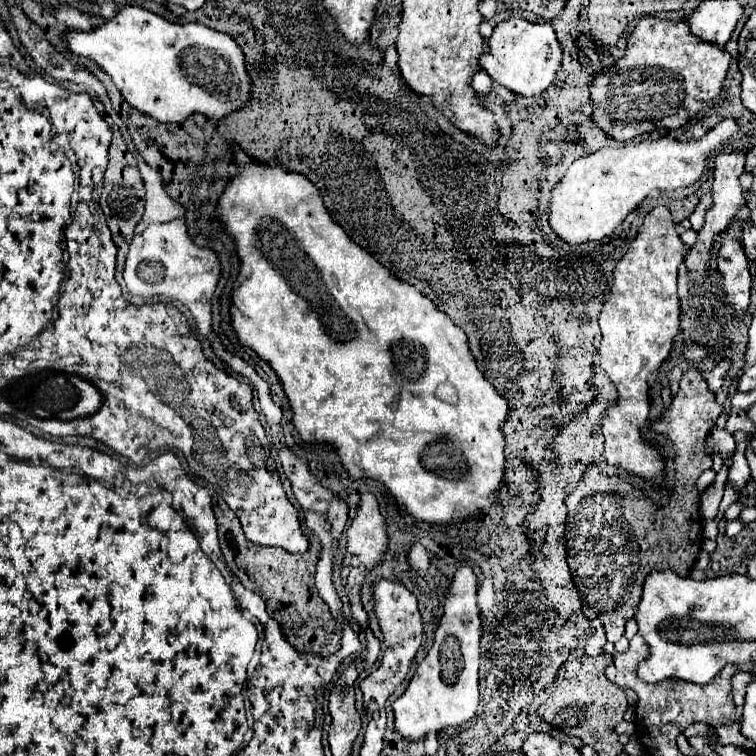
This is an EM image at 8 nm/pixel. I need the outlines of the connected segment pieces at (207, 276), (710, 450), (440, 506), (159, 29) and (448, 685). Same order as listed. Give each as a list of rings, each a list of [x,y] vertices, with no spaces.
[[[177,218],[177,220],[171,220],[167,224],[147,226],[147,230],[137,234],[133,238],[131,246],[129,246],[129,254],[127,254],[127,262],[125,262],[125,272],[123,272],[123,280],[125,280],[125,284],[127,284],[131,294],[143,296],[143,298],[159,296],[159,298],[167,298],[167,300],[179,300],[179,302],[183,302],[191,310],[191,314],[197,320],[198,332],[201,332],[201,335],[210,341],[213,352],[229,368],[233,368],[237,374],[243,376],[244,373],[245,380],[255,388],[259,402],[261,402],[261,414],[269,422],[272,437],[277,438],[281,426],[282,409],[273,404],[268,383],[249,364],[239,362],[239,356],[235,358],[233,354],[229,354],[211,328],[211,298],[213,298],[213,292],[217,288],[219,278],[221,278],[219,256],[213,250],[201,248],[201,246],[197,246],[191,240],[191,236],[187,234],[185,218]]]
[[[713,426],[711,432],[705,438],[705,454],[713,456],[719,454],[723,458],[723,464],[727,468],[731,468],[733,464],[733,456],[735,456],[735,438],[731,432],[727,432],[725,428],[717,428]]]
[[[241,166],[239,174],[227,184],[225,192],[219,198],[217,218],[235,238],[241,256],[241,272],[233,288],[231,306],[233,330],[245,346],[255,350],[277,372],[293,408],[293,426],[299,430],[301,438],[305,442],[323,440],[333,444],[353,480],[373,478],[383,482],[391,490],[395,500],[403,504],[407,512],[417,520],[435,524],[455,524],[469,518],[471,514],[483,514],[485,510],[489,510],[493,506],[493,502],[489,502],[489,494],[501,486],[505,474],[505,438],[499,426],[505,422],[509,406],[507,400],[499,396],[491,382],[487,382],[479,372],[473,354],[469,352],[467,336],[463,334],[463,330],[455,328],[447,314],[439,312],[427,296],[419,294],[413,286],[395,280],[387,268],[379,266],[379,262],[375,262],[375,258],[367,254],[367,250],[351,242],[351,238],[343,234],[343,228],[331,222],[331,216],[327,214],[321,202],[321,192],[301,174],[279,170],[279,166]]]
[[[123,6],[113,20],[93,32],[67,32],[63,36],[75,56],[95,60],[121,90],[129,106],[155,118],[163,124],[181,124],[193,114],[203,114],[213,120],[223,120],[251,100],[253,82],[245,68],[245,54],[229,34],[217,32],[203,24],[171,24],[165,18],[139,8]]]
[[[459,566],[445,594],[445,612],[439,622],[439,628],[435,630],[435,642],[427,652],[425,660],[417,666],[417,672],[413,674],[405,694],[393,702],[395,728],[403,738],[421,740],[429,732],[441,732],[449,726],[457,728],[475,716],[479,704],[479,682],[477,682],[479,658],[481,658],[479,642],[481,642],[481,618],[477,606],[477,576],[471,570],[471,566]]]

